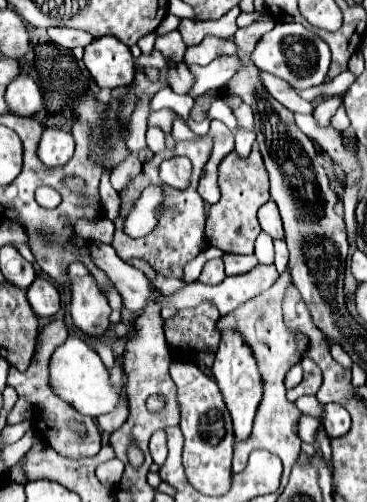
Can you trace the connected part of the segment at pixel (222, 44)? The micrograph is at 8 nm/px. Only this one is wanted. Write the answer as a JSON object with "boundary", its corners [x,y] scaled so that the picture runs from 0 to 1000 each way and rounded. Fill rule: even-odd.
{"boundary":[[[564,70],[537,94],[510,94],[499,125],[510,129],[569,129],[591,110],[640,110],[646,94],[635,82],[602,82]]]}

